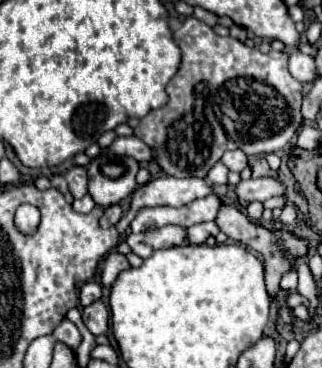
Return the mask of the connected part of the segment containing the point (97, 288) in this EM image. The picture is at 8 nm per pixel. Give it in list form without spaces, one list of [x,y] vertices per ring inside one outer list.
[[[87,281],[83,287],[81,287],[81,291],[79,291],[79,299],[81,299],[81,305],[85,307],[85,305],[91,305],[93,301],[97,301],[97,299],[101,299],[101,285],[99,283],[95,283],[95,281]]]

